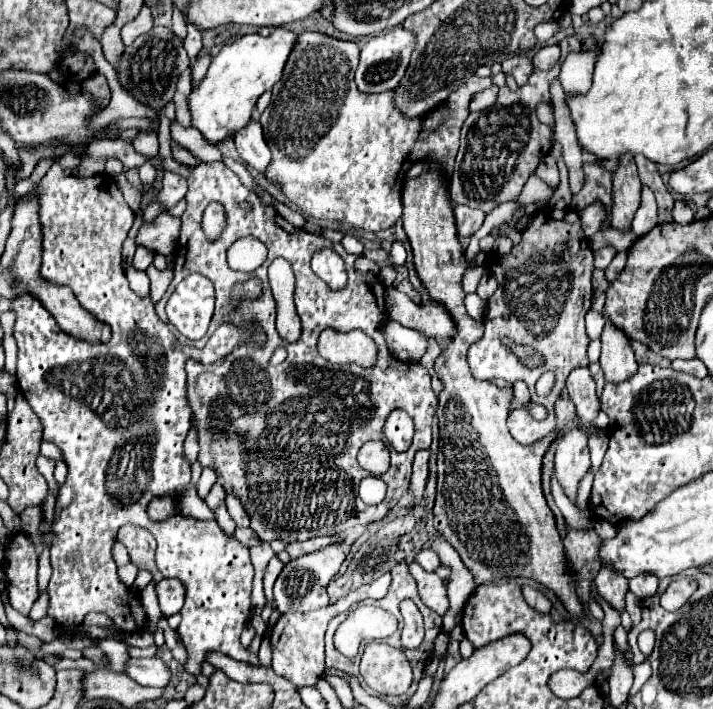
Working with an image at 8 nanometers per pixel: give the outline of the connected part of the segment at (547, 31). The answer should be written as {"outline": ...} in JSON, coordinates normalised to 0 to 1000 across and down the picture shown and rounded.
{"outline":[[[764,31],[755,34],[749,39],[749,48],[753,56],[766,58],[774,54],[774,48],[783,42],[783,31]]]}

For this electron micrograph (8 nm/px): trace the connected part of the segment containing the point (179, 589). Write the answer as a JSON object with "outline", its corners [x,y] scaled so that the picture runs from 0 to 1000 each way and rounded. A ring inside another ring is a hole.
{"outline":[[[230,815],[227,821],[222,821],[219,835],[222,835],[224,858],[233,872],[252,863],[255,852],[258,852],[258,838],[261,838],[261,829],[255,827],[255,821],[250,821],[244,815],[238,815],[238,818]]]}

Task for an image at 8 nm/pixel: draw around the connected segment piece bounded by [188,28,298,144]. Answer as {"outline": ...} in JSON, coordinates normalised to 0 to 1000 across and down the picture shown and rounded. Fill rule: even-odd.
{"outline":[[[384,39],[379,51],[342,48],[328,59],[317,62],[306,79],[300,79],[289,107],[264,135],[264,155],[269,164],[269,178],[281,183],[292,203],[309,203],[328,195],[334,183],[348,178],[353,155],[370,127],[396,110],[396,99],[407,71],[412,68],[415,48],[401,39]]]}

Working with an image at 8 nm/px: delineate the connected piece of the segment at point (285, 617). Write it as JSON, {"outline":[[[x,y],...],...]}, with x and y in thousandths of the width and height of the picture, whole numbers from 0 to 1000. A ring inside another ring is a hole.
{"outline":[[[480,843],[466,855],[440,860],[440,863],[401,863],[390,872],[381,886],[379,908],[381,908],[381,945],[407,959],[412,968],[443,968],[443,962],[454,951],[454,894],[460,877],[474,866],[491,858],[488,846]]]}

